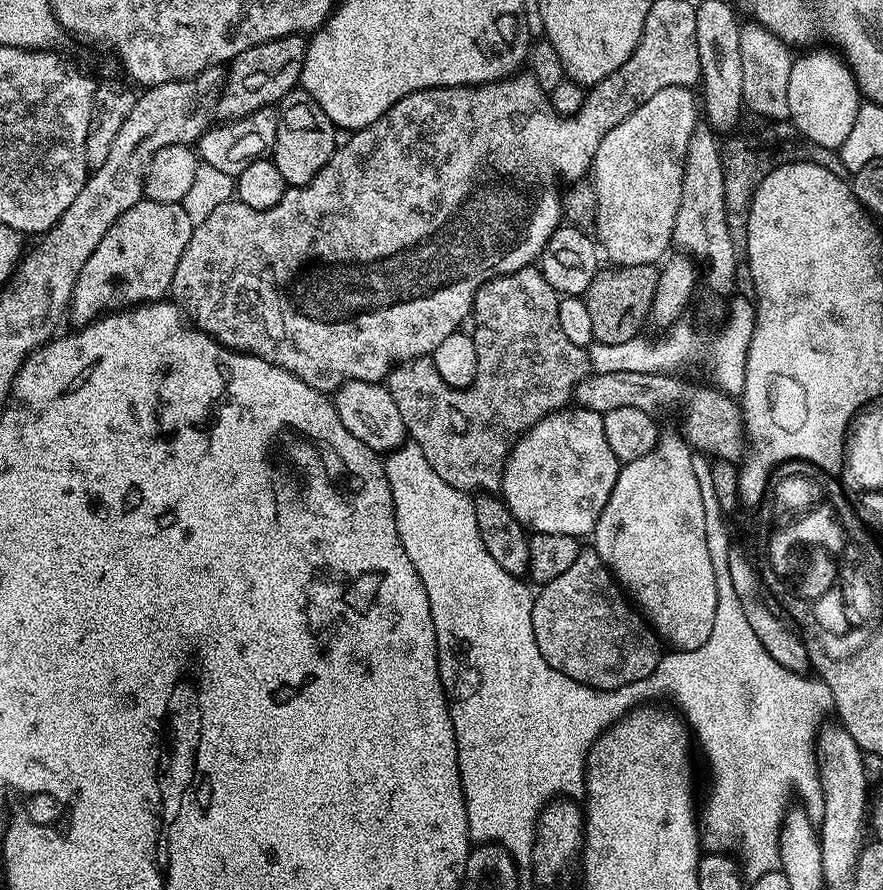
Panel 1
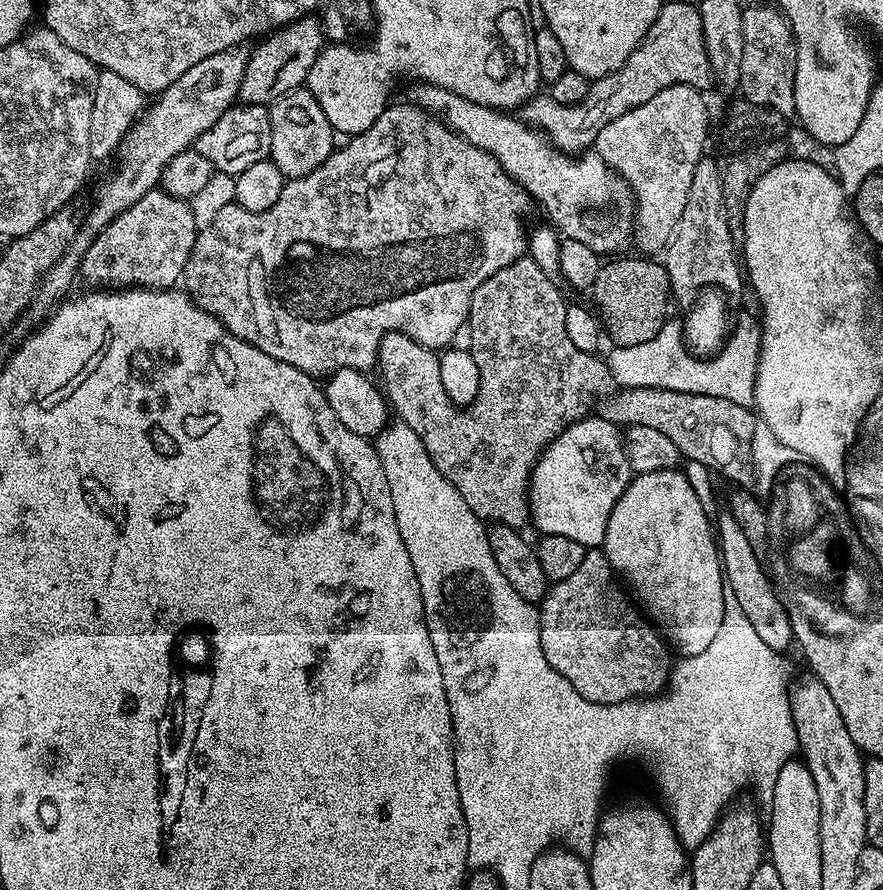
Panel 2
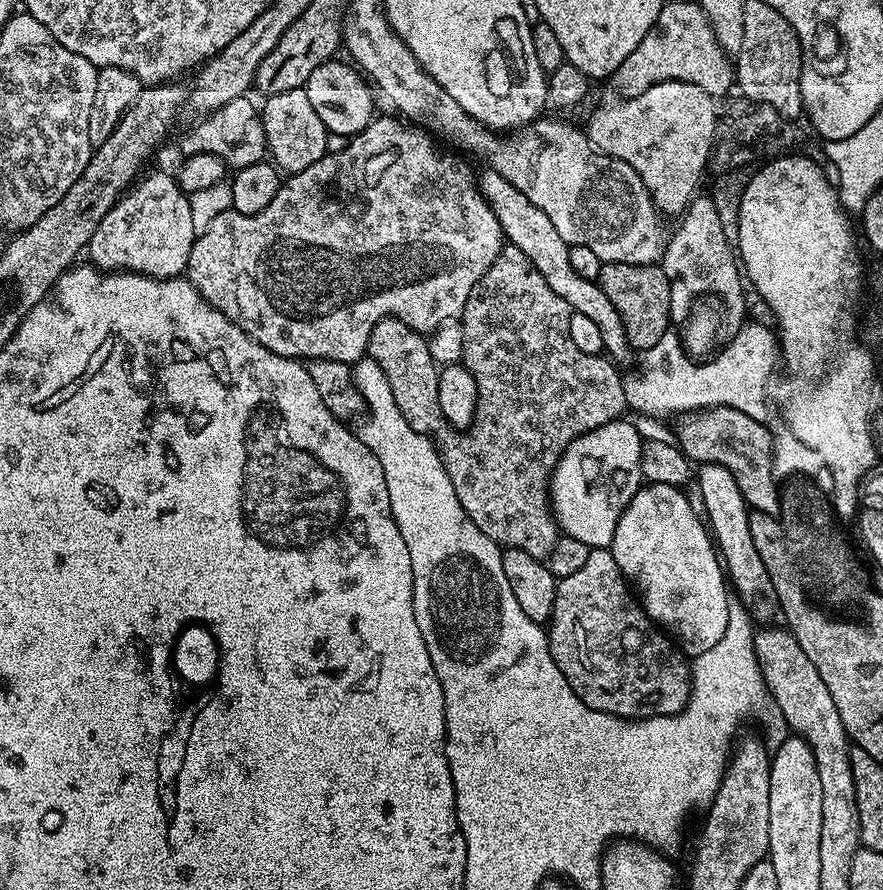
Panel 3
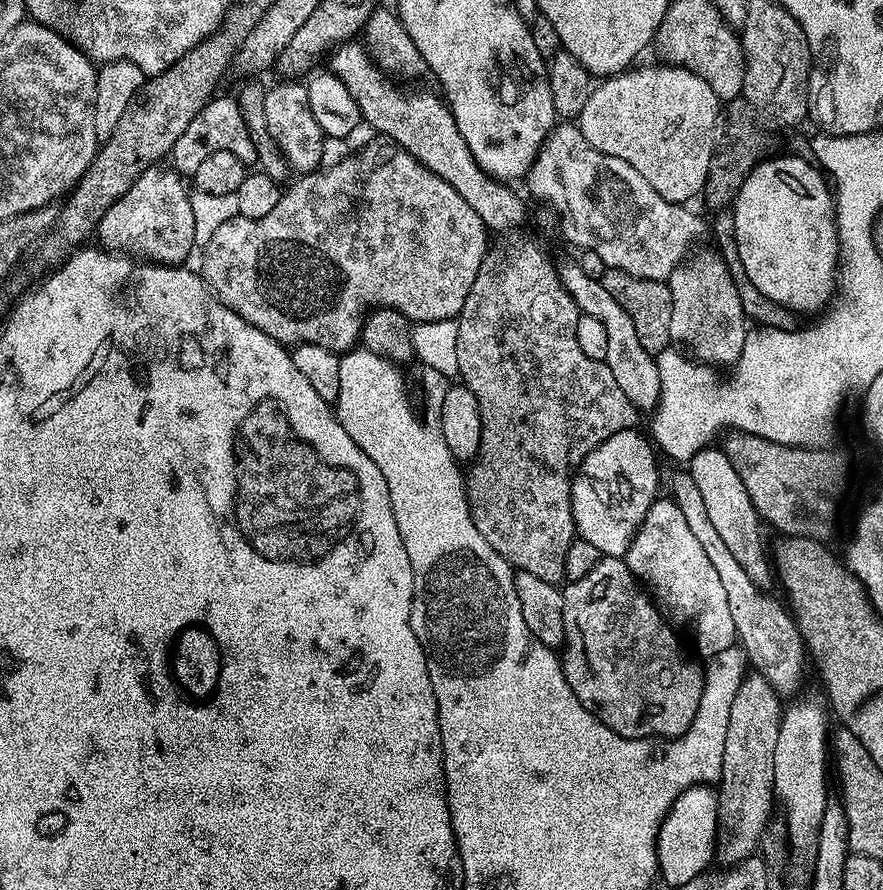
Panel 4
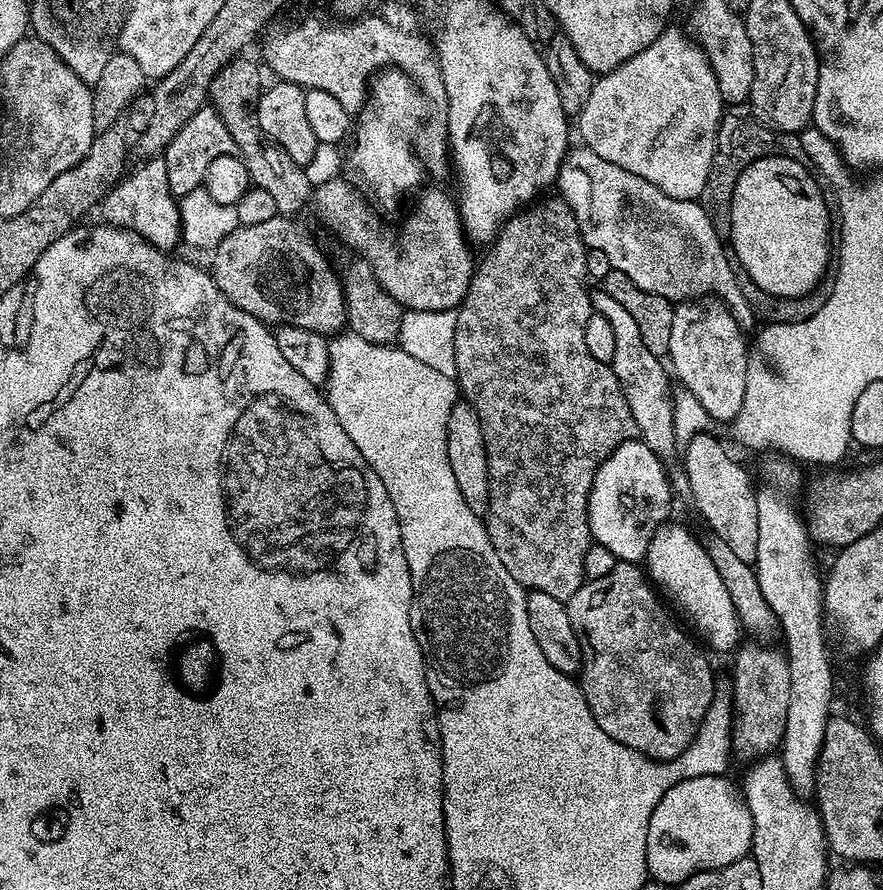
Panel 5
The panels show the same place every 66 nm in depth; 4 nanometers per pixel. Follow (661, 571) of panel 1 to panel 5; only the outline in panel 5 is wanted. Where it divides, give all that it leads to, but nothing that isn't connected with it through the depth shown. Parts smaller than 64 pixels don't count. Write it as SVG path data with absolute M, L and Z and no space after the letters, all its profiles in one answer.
M671 524L659 528L650 542L646 557L646 575L673 609L680 608L681 614L692 623L691 631L713 653L731 653L741 643L742 625L736 616L734 602L730 602L726 582L722 582L722 574L718 574L708 548L700 545L682 525Z

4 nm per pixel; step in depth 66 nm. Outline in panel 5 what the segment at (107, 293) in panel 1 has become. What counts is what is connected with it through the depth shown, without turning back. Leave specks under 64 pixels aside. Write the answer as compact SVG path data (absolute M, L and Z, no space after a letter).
M148 158L143 162L109 188L98 208L99 219L138 234L155 248L175 249L172 247L181 243L180 206L170 190L170 178L166 178L166 162L163 158Z

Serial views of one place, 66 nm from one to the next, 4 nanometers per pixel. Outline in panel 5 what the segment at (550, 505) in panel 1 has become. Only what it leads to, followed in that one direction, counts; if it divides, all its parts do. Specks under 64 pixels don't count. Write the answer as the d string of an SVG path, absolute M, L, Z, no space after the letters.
M639 438L622 442L600 464L588 499L588 521L593 541L610 550L610 554L614 554L617 561L643 561L648 555L648 547L656 531L665 527L669 519L668 511L672 508L672 500L674 501L674 489L669 473L664 473L664 468L665 461L656 456L654 450L650 450L650 446L646 446Z

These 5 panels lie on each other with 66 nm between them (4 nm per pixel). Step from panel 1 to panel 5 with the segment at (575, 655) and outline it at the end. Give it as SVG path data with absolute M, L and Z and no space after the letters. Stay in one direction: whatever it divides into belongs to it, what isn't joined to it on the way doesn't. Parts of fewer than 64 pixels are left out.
M617 562L614 570L610 570L610 574L606 574L597 580L585 579L584 585L567 600L566 605L570 623L574 628L574 634L581 644L581 666L578 673L578 683L580 689L584 691L586 702L590 706L590 714L594 714L594 722L598 722L598 726L602 726L602 730L608 729L608 732L611 732L612 736L616 736L617 740L623 740L626 744L636 745L636 748L642 748L652 755L662 756L666 761L682 755L692 745L696 735L700 732L700 727L704 725L706 712L710 710L712 699L718 695L718 688L716 688L715 678L712 677L712 664L708 661L709 653L687 631L684 633L672 621L671 614L673 615L673 613L669 611L665 601L658 595L657 589L650 583L645 569L636 562Z

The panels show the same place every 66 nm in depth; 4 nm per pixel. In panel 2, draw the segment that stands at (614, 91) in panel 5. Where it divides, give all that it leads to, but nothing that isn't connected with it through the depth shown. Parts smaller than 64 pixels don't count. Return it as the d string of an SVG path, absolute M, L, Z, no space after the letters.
M689 84L663 88L661 92L654 94L654 98L650 98L650 102L602 126L596 139L596 155L604 159L609 168L631 186L632 194L636 197L634 244L641 248L641 253L659 253L672 237L678 218L682 218L682 210L690 194L690 182L694 179L694 166L706 154L704 143L708 140L708 108L700 96L703 96L701 89L691 88Z

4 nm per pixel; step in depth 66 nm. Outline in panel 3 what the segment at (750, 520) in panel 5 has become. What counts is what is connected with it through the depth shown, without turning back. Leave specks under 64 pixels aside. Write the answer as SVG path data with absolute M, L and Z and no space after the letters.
M701 464L699 465L698 471L700 471L700 473L698 473L697 476L695 473L694 480L697 480L697 482L700 483L700 485L698 485L698 491L700 497L702 498L702 502L704 503L704 512L706 513L706 524L707 527L710 529L710 536L714 541L716 548L718 549L718 554L720 558L722 559L723 567L726 569L727 579L730 581L731 587L734 589L735 595L736 592L738 595L740 595L737 596L739 603L744 605L748 615L752 618L753 621L756 622L759 622L759 620L764 620L760 622L775 621L772 619L774 619L775 616L777 619L777 617L781 615L780 603L778 602L778 594L774 594L774 582L770 582L770 574L766 574L766 566L764 565L764 563L762 563L762 557L758 555L758 549L754 546L754 541L750 534L750 522L748 521L748 513L750 509L748 507L748 503L746 503L742 498L742 490L738 490L738 482L734 478L734 474L730 474L730 470L726 470L724 466L718 466L717 464Z

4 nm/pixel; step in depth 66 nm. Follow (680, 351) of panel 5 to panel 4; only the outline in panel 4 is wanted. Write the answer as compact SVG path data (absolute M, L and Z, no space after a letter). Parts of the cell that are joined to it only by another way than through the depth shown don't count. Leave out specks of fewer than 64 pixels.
M698 252L689 255L666 281L672 291L674 306L674 314L670 314L670 334L677 345L686 344L687 351L701 365L732 366L742 354L746 335L746 317L742 310L742 298L736 289L736 276L718 253Z

